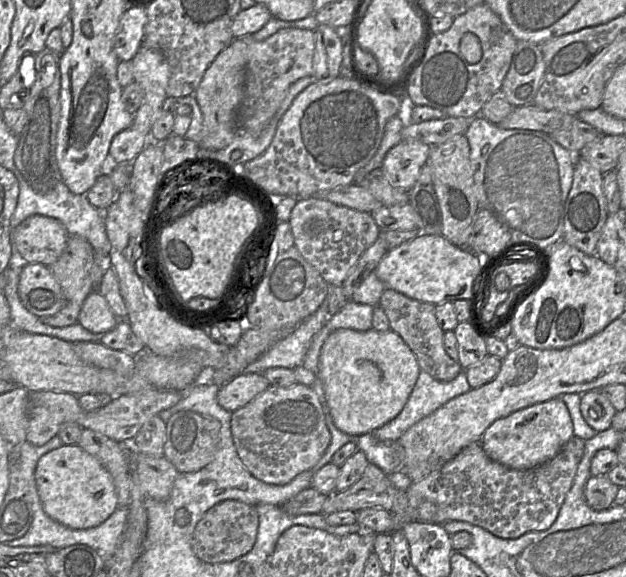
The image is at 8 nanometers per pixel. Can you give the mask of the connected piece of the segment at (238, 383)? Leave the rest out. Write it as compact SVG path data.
M240 374L220 387L217 402L225 410L234 412L269 387L263 374Z

